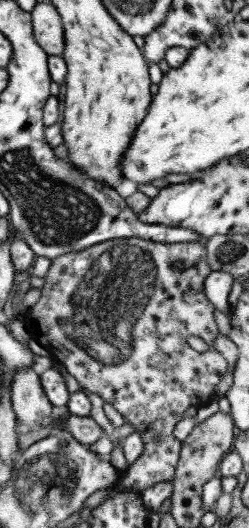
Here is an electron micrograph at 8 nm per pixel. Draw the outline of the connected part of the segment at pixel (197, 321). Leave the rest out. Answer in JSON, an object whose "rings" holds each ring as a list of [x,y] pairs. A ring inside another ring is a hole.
{"rings":[[[136,237],[116,238],[98,242],[97,245],[89,246],[83,251],[61,254],[51,259],[48,270],[43,276],[44,284],[40,288],[40,294],[36,302],[19,315],[18,319],[24,324],[29,338],[36,340],[40,346],[44,346],[54,360],[62,364],[68,374],[75,378],[80,387],[92,394],[96,394],[104,403],[111,405],[122,416],[123,422],[132,426],[139,435],[142,442],[142,453],[138,456],[138,459],[133,461],[133,464],[129,465],[124,472],[124,476],[122,476],[122,485],[126,486],[126,488],[141,491],[154,483],[173,482],[175,467],[179,460],[179,446],[181,442],[173,438],[171,433],[188,408],[192,406],[198,409],[205,407],[211,402],[215,394],[214,386],[220,382],[220,378],[224,376],[225,370],[228,368],[224,357],[212,346],[212,342],[214,342],[214,338],[216,338],[219,330],[213,315],[215,308],[206,299],[206,295],[202,291],[204,278],[210,273],[210,266],[208,266],[208,261],[206,261],[206,249],[204,249],[202,242],[177,242],[170,244],[142,240]],[[188,336],[198,336],[198,338],[202,339],[202,342],[208,344],[209,349],[204,352],[197,352],[192,349],[186,343]]]}

